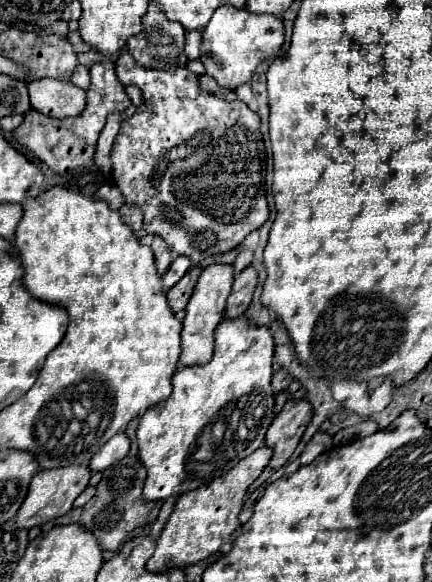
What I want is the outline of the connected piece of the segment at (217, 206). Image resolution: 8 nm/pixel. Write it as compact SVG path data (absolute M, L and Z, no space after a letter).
M127 50L117 60L117 74L119 74L119 80L125 86L127 84L139 86L141 92L143 92L143 100L145 100L145 106L137 108L137 112L121 124L121 130L115 136L113 150L111 150L113 182L121 190L121 194L125 196L127 204L139 204L143 208L143 232L145 234L161 236L171 246L171 250L175 254L185 254L185 256L191 258L191 264L197 264L203 258L209 258L209 256L233 250L237 244L243 242L243 238L249 232L261 228L265 224L265 220L269 218L269 204L267 204L267 198L265 198L265 168L267 168L267 160L265 158L267 158L267 154L265 154L265 146L263 146L263 136L259 132L259 116L253 110L249 110L247 104L243 104L241 100L225 102L221 98L215 98L211 92L203 90L199 86L199 74L193 74L187 68L179 68L175 72L151 70L151 68L145 68L145 66L137 64L135 58Z

